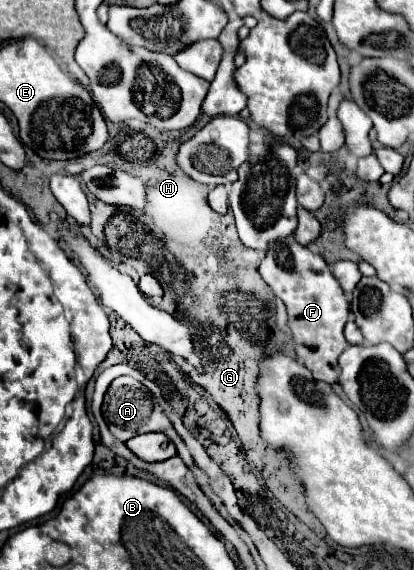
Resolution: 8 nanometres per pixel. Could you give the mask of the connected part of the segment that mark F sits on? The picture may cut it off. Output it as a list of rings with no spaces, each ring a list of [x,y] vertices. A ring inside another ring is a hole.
[[[286,237],[270,245],[260,265],[260,275],[274,295],[286,305],[298,361],[302,361],[318,381],[326,381],[330,385],[336,383],[340,375],[338,357],[348,347],[348,341],[344,339],[344,325],[348,321],[350,303],[328,263],[308,247],[300,245],[294,237]]]

